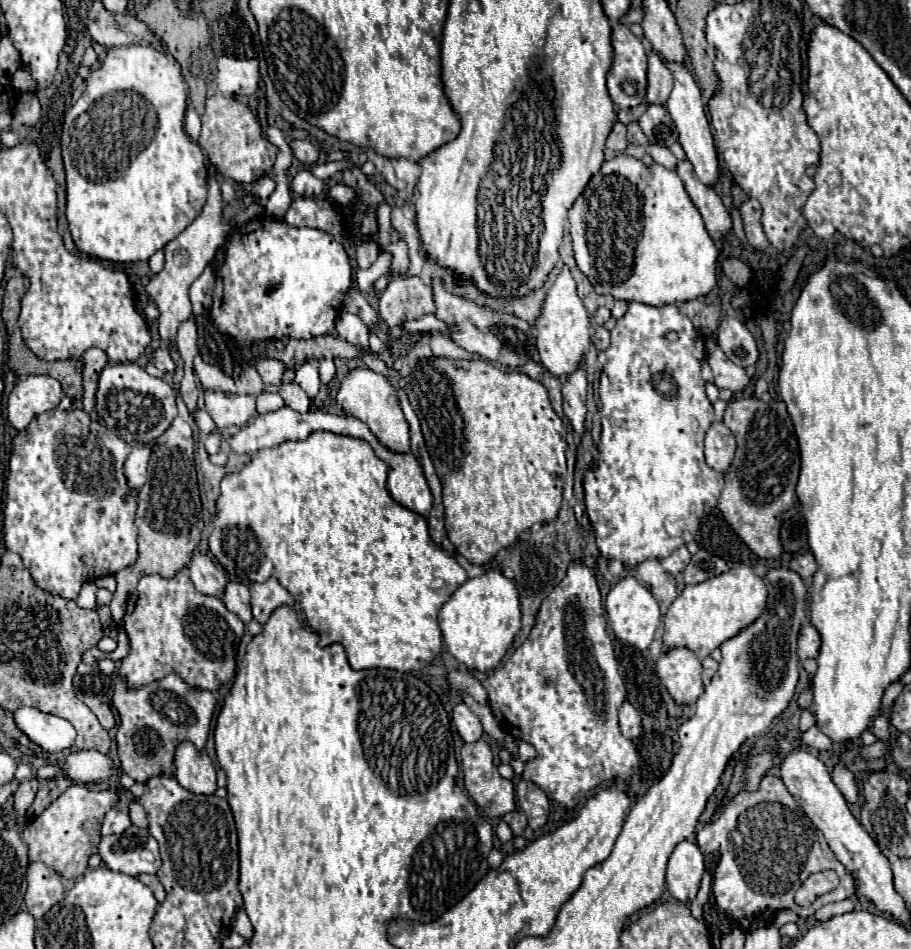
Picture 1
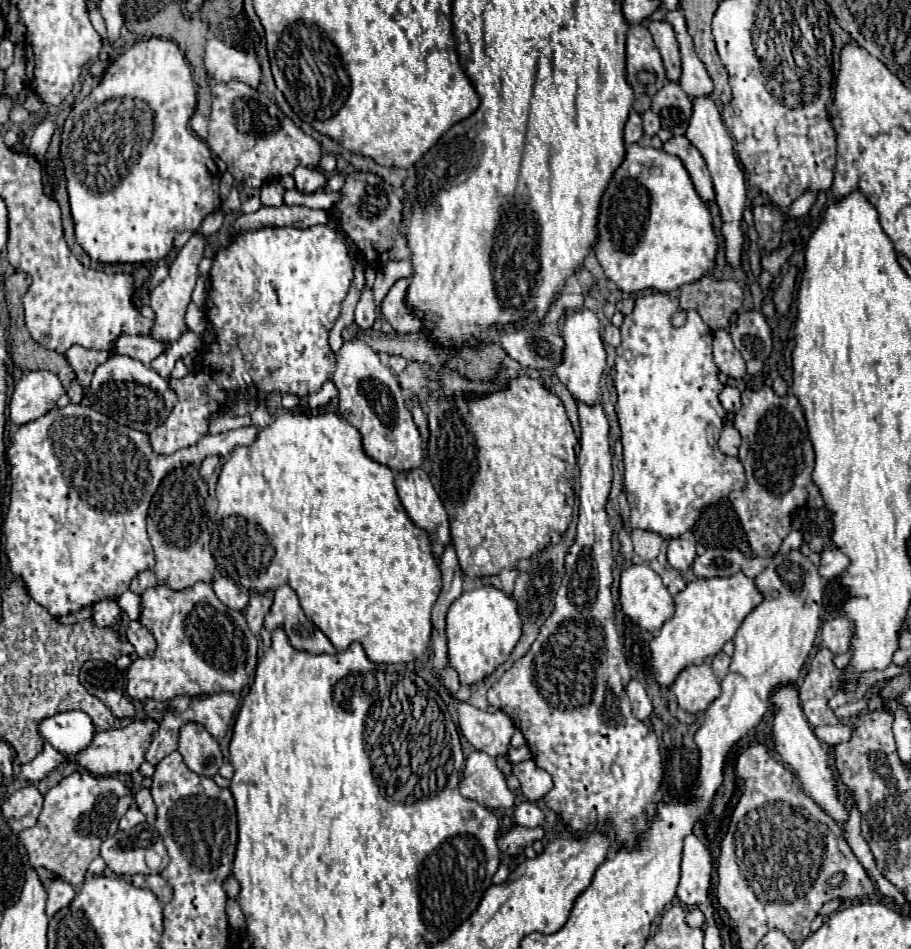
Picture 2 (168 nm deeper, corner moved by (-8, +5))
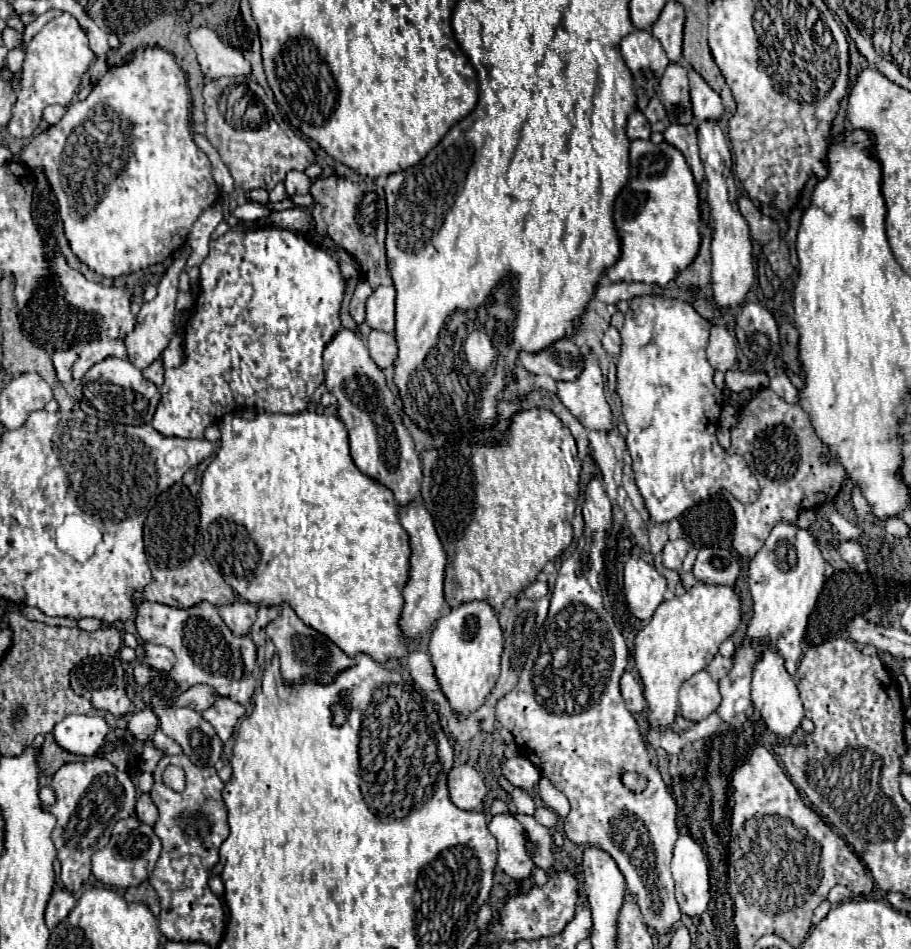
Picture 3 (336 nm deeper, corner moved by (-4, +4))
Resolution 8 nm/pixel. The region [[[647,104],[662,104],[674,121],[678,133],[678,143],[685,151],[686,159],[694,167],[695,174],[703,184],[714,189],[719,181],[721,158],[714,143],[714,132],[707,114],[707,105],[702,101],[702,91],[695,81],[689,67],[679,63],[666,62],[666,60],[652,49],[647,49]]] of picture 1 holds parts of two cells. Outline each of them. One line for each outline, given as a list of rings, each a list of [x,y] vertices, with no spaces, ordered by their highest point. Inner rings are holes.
[[[647,49],[648,70],[647,70],[647,104],[662,104],[665,106],[667,99],[674,86],[673,73],[667,66],[666,60],[652,49]]]
[[[667,62],[667,66],[673,73],[674,86],[667,103],[665,103],[665,108],[674,121],[678,133],[678,143],[683,147],[682,149],[687,156],[686,159],[694,167],[697,178],[707,187],[714,189],[715,183],[719,181],[719,169],[722,163],[714,143],[714,132],[707,114],[707,105],[702,101],[702,91],[689,67],[673,62]]]

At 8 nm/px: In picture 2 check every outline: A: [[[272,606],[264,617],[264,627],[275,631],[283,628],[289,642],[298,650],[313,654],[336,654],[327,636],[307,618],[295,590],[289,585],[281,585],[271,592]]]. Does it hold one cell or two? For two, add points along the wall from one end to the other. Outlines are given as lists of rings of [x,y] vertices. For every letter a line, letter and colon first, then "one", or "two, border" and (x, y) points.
A: one

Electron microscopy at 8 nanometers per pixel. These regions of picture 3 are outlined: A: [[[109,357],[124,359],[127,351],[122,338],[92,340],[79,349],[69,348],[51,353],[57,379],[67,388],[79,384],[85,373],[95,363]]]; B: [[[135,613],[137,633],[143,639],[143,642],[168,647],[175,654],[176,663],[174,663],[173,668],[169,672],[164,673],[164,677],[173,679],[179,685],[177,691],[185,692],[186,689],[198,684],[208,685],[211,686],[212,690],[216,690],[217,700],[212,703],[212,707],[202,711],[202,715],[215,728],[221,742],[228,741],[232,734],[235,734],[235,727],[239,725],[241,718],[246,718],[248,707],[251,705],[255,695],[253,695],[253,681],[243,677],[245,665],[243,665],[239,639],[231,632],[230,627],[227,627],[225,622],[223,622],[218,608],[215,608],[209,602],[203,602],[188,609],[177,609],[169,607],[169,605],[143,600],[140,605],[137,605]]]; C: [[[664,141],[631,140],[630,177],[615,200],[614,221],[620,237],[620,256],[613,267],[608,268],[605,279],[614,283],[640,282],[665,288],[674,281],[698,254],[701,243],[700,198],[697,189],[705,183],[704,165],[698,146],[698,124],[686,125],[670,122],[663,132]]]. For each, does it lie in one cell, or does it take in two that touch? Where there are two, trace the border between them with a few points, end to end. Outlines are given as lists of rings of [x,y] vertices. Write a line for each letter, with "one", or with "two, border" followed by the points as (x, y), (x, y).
A: two, border (79, 349), (77, 358), (72, 363), (70, 369), (72, 384)
B: two, border (218, 696), (228, 696), (247, 707)
C: two, border (664, 141), (669, 142), (682, 154), (692, 173), (693, 179), (699, 186)

